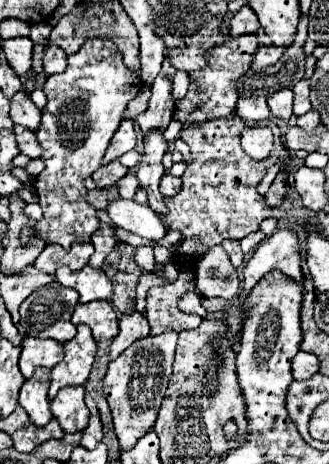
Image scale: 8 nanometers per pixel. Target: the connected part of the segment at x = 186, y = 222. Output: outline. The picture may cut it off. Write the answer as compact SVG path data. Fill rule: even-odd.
M237 112L217 118L217 120L207 120L203 124L189 124L187 128L181 130L181 140L191 148L193 162L187 166L185 174L181 176L183 188L179 194L173 198L165 198L165 204L169 208L167 214L167 226L169 230L181 230L183 238L199 238L201 246L199 252L205 254L211 246L221 244L225 238L233 240L243 240L247 234L257 232L259 224L267 216L281 218L287 214L291 206L291 196L285 198L283 206L279 208L269 208L265 204L265 198L257 194L257 184L265 176L267 168L273 166L277 160L283 164L289 162L289 152L283 148L281 130L272 120L256 123L271 128L274 135L274 151L267 160L253 160L247 156L241 146L239 146L239 136L246 128L241 116Z

